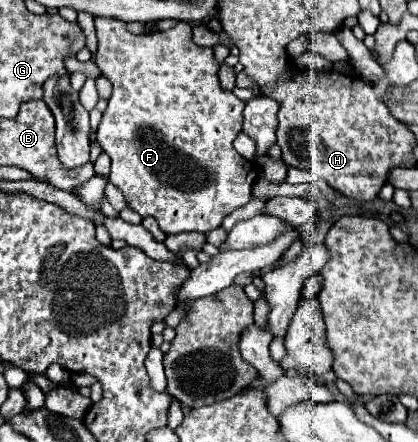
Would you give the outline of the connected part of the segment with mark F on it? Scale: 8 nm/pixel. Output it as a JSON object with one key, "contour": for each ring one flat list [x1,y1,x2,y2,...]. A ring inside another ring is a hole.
{"contour":[[94,17,94,25,96,25,96,37,98,37,98,49,96,49,96,65,100,67,102,75,106,79,110,79,112,83,112,97,108,99,108,107,102,115,102,121,98,125,98,141,100,147,110,155,112,159,112,167,110,167,110,175,108,181,112,185,116,185,122,195,126,197,126,203,132,211,140,213,142,217,154,217,160,225,160,229,168,235,168,233,184,233,184,231,200,231,200,233,210,233,212,229,220,227,224,217,230,215,234,209,246,205,250,201,252,195,252,185,258,177,258,165,252,161,242,163,242,157,234,151,232,141,234,137,240,133,242,129,242,109,244,109,244,101,240,101,234,93,230,91,222,91,222,87,218,85,218,63,214,59,212,49,206,47,198,47,192,41,192,27,188,23,176,23,172,29,168,31,156,31,156,33,148,33,148,35,132,35,126,29,126,23,120,19,106,19,106,17]]}

